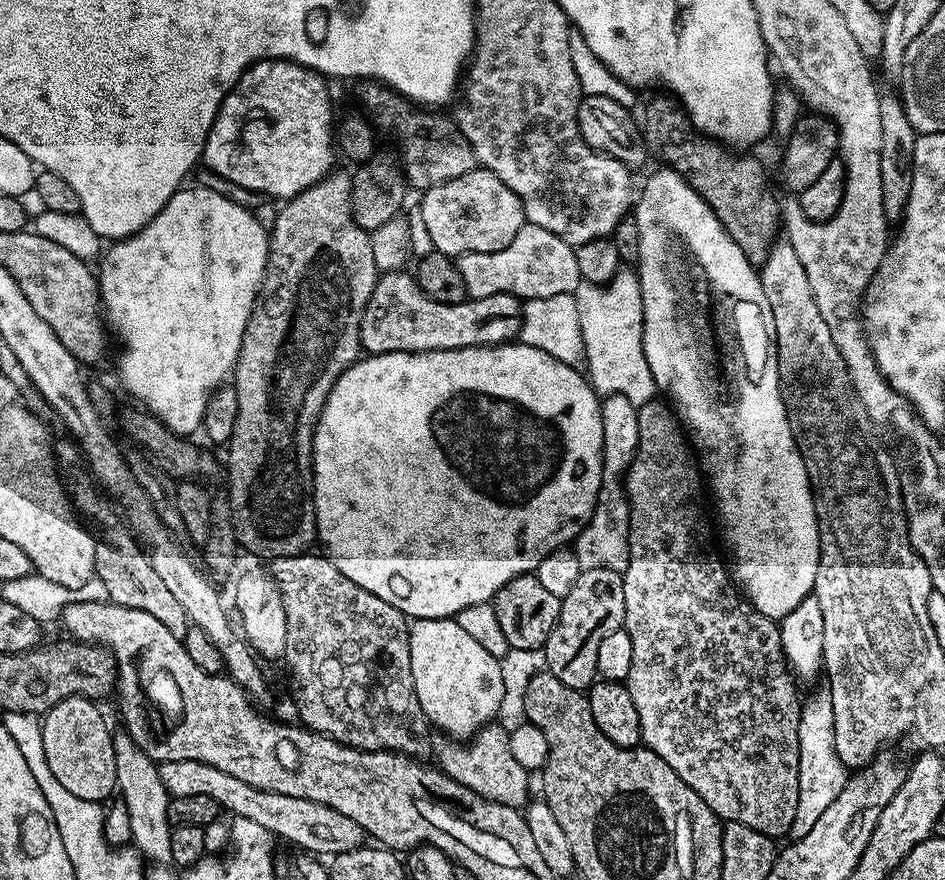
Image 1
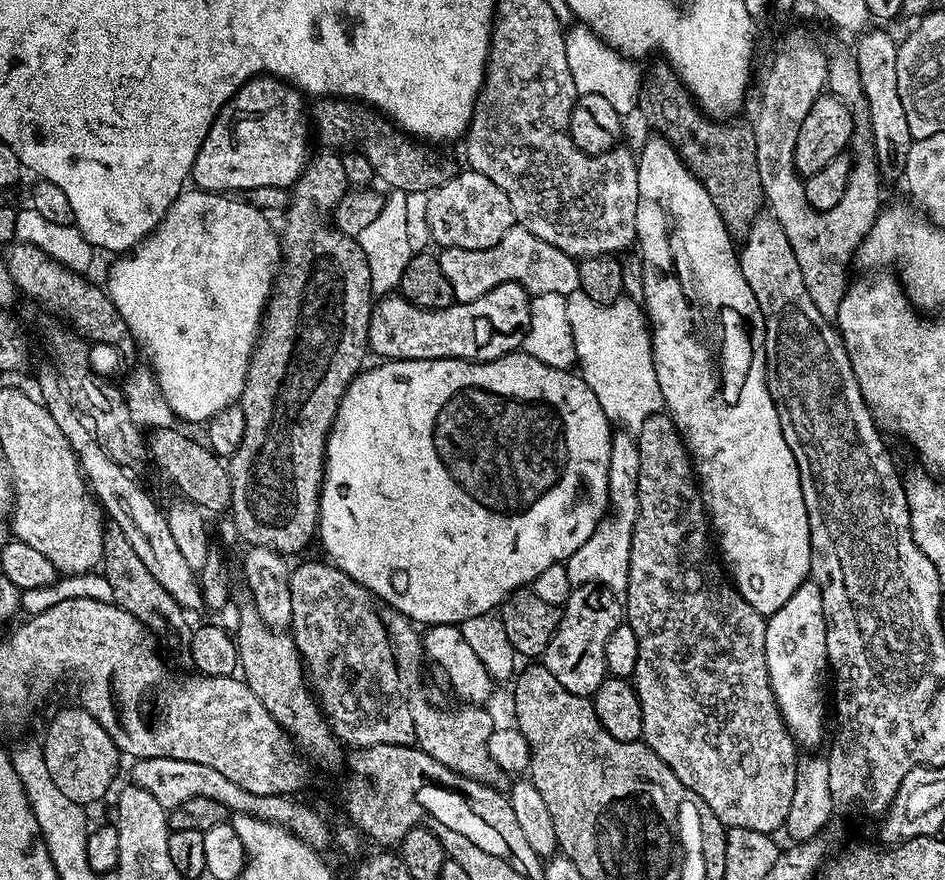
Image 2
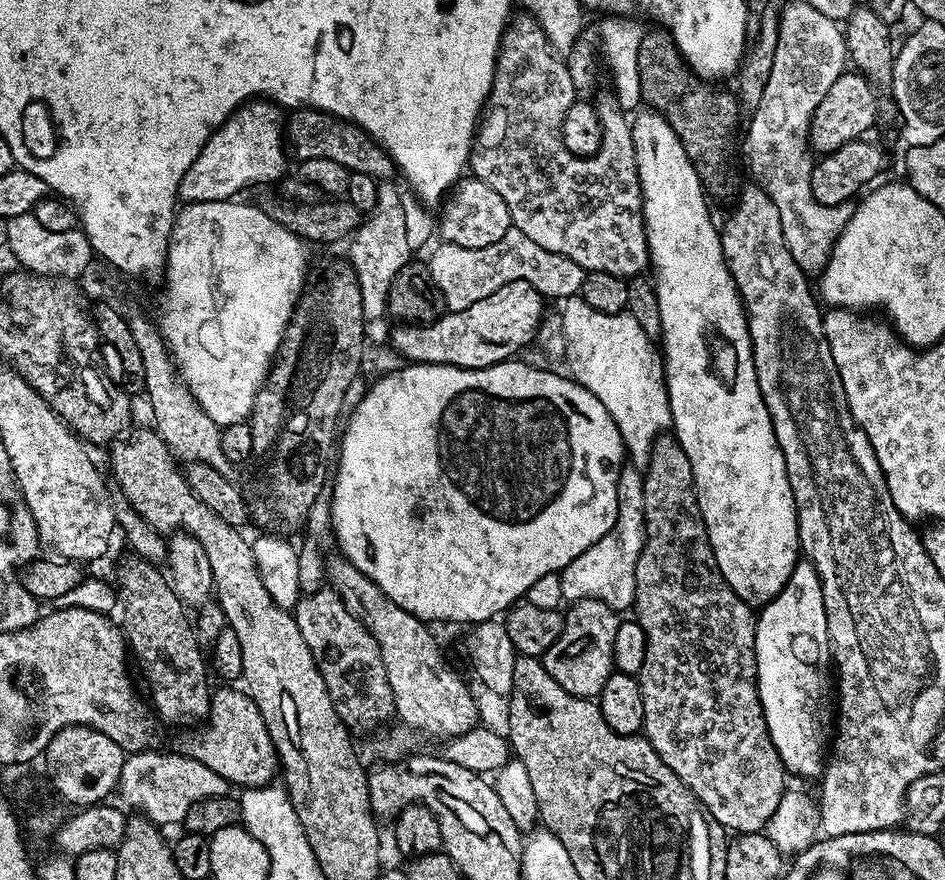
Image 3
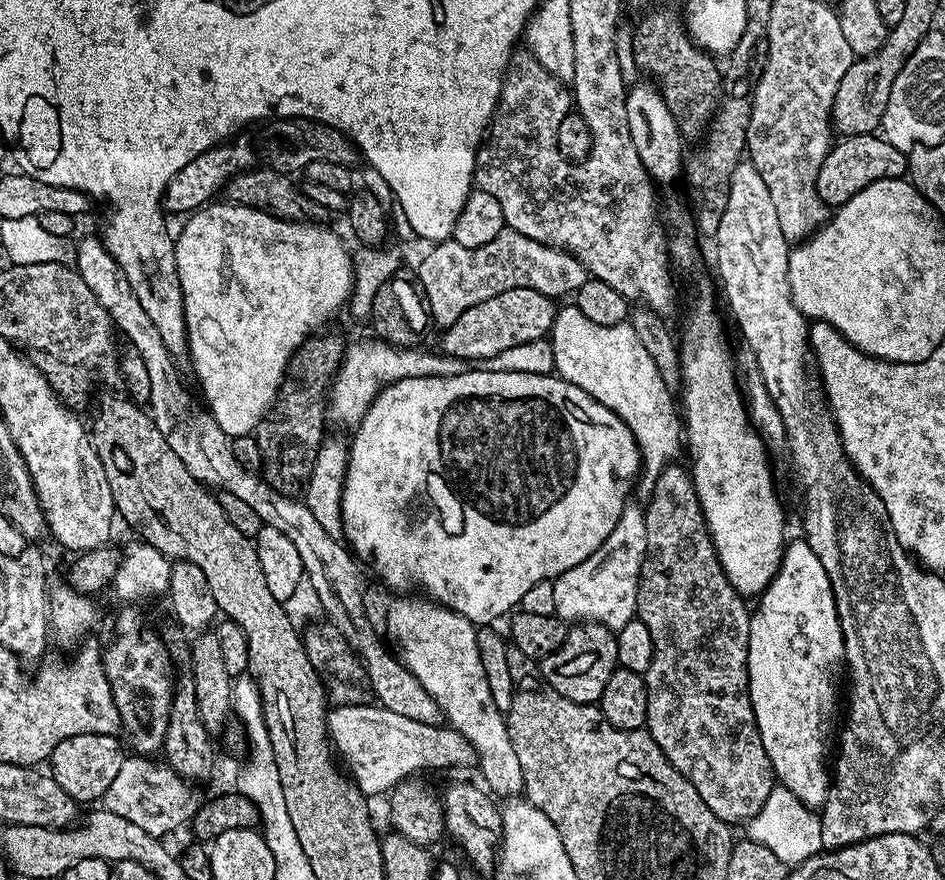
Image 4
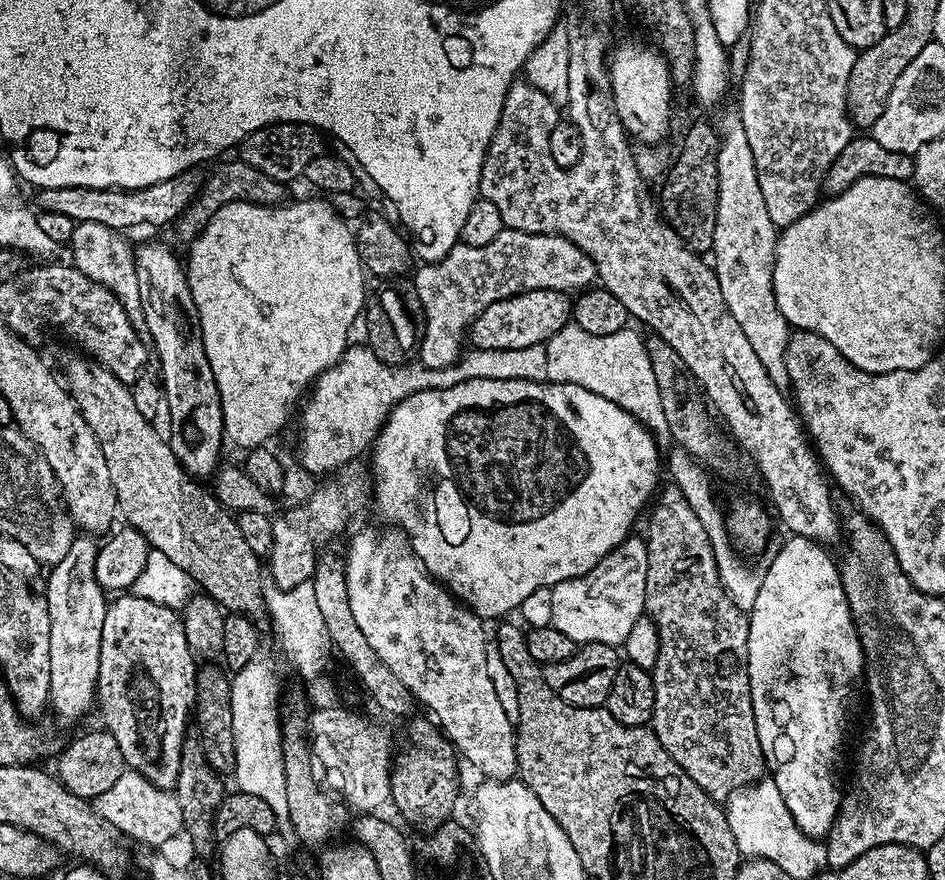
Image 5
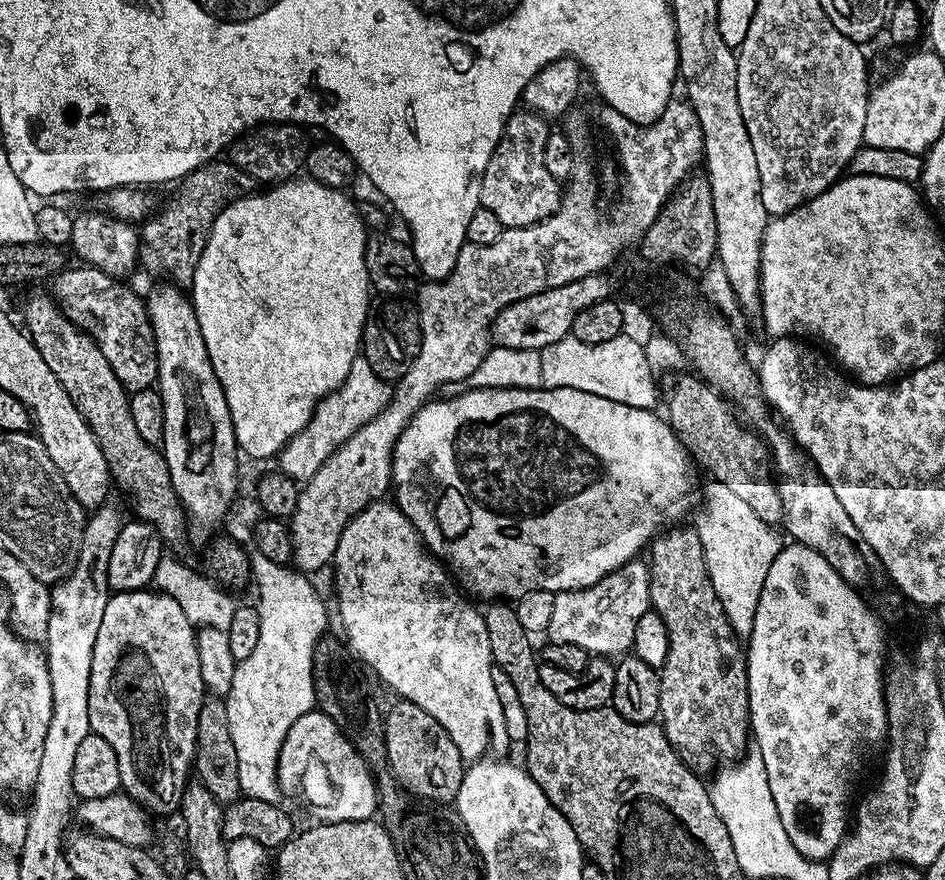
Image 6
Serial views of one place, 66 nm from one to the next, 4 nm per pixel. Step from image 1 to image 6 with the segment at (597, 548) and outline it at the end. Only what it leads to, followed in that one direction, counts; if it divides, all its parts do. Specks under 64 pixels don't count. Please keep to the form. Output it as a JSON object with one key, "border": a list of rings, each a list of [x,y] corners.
{"border":[[[637,558],[623,564],[594,586],[556,593],[546,636],[553,644],[582,646],[582,650],[596,658],[616,658],[631,649],[638,620],[648,611],[650,574],[647,563]]]}

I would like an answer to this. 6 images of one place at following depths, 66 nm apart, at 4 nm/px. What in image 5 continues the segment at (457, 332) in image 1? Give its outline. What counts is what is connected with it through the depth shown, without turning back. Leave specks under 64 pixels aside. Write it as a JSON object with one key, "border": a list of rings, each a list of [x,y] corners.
{"border":[[[558,290],[519,292],[516,296],[502,298],[486,306],[486,310],[482,310],[482,314],[478,314],[472,323],[470,340],[477,349],[517,350],[518,347],[544,344],[551,336],[558,334],[558,330],[565,328],[571,318],[572,300],[569,293]]]}

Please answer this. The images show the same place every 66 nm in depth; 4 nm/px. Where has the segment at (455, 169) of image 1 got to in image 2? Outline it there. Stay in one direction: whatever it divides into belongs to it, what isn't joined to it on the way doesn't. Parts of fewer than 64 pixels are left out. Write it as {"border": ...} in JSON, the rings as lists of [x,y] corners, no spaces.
{"border":[[[319,97],[311,103],[308,116],[314,131],[315,141],[317,138],[323,149],[346,150],[357,146],[367,161],[370,162],[373,175],[378,180],[381,179],[389,189],[406,193],[414,191],[428,193],[444,184],[452,175],[451,169],[447,169],[444,165],[434,161],[424,149],[420,148],[422,146],[415,139],[395,128],[392,121],[383,113],[377,112],[371,105],[362,104],[359,100],[354,100],[351,97]]]}

